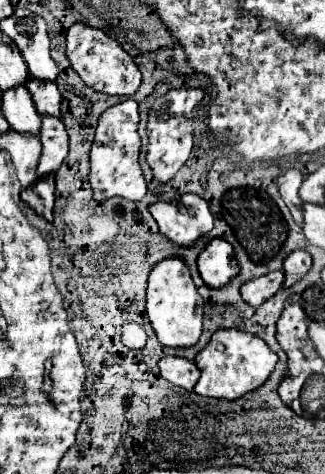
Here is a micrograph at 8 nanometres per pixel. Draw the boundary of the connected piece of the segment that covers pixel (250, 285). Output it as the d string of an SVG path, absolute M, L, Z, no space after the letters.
M269 272L267 276L247 280L241 286L243 300L251 306L261 306L265 300L269 300L283 286L283 280L285 280L283 272Z

